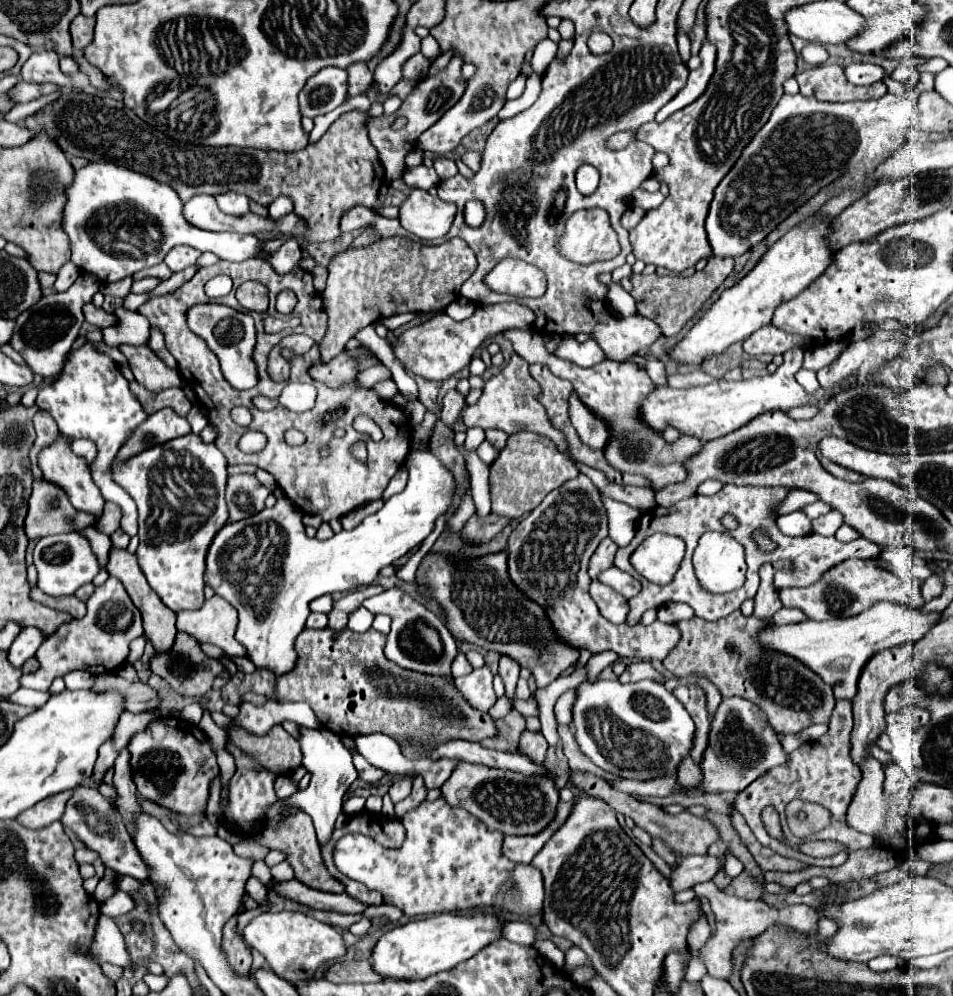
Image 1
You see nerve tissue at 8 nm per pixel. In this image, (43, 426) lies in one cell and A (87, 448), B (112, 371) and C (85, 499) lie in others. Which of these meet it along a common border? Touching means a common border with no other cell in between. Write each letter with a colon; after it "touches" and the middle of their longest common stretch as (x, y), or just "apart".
A: apart
B: touches (52, 417)
C: touches (39, 451)

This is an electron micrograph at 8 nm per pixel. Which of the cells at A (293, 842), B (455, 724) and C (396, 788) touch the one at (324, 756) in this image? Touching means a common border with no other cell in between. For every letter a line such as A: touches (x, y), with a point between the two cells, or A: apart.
A: touches (312, 825)
B: touches (331, 731)
C: apart

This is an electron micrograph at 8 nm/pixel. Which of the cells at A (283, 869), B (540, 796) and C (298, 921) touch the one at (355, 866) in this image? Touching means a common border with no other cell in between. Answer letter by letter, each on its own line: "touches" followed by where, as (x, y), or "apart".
A: apart
B: touches (473, 815)
C: apart

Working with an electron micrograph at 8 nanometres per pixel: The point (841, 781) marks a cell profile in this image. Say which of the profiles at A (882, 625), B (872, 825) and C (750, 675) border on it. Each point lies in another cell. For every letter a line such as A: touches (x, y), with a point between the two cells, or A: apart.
A: touches (844, 699)
B: touches (849, 805)
C: touches (831, 713)

